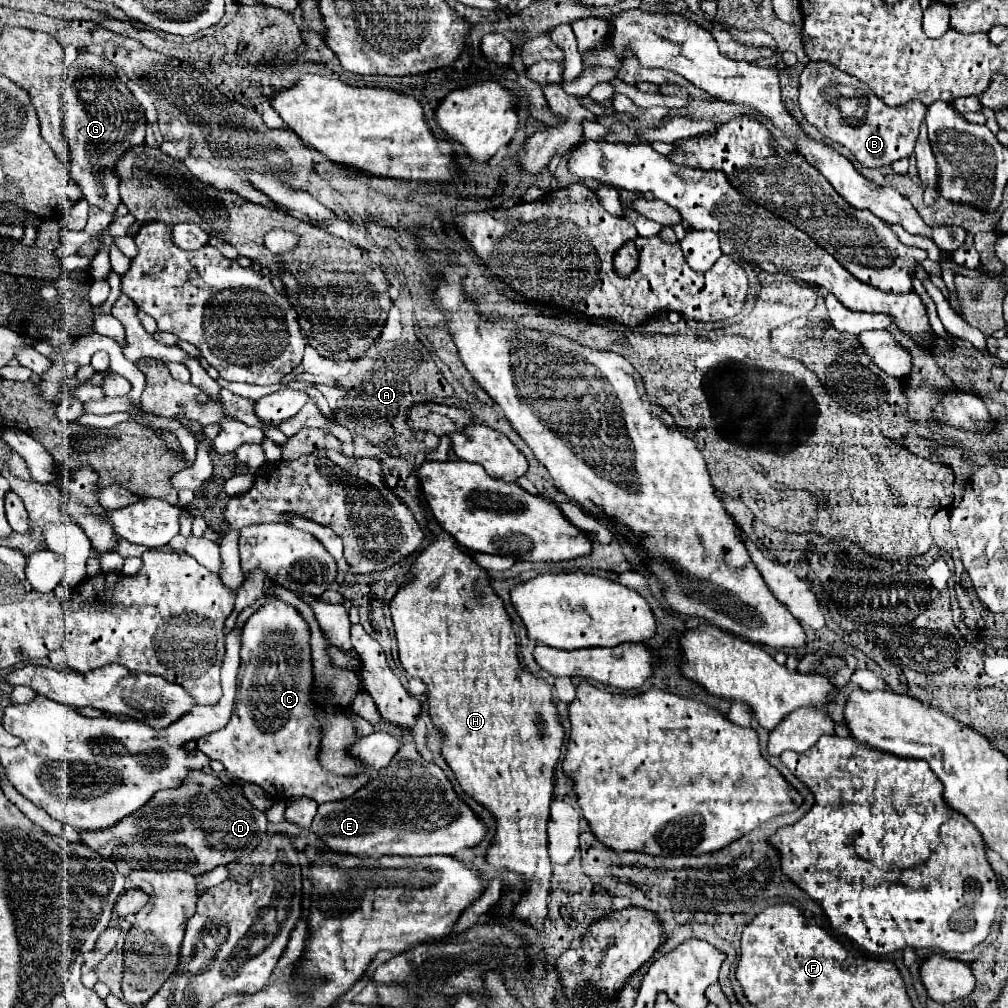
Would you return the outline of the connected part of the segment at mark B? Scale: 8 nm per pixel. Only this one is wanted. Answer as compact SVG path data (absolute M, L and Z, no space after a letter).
M811 61L805 65L799 77L799 109L803 117L825 135L827 141L835 141L849 149L865 167L883 167L897 159L909 157L919 135L919 125L927 115L927 107L919 105L919 101L887 107L857 77L847 75L825 61Z

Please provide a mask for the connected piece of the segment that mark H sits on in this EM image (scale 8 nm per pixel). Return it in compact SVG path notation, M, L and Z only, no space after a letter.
M429 509L427 517L435 541L415 559L415 565L411 567L413 577L391 601L399 663L411 677L419 677L427 685L427 713L443 735L441 755L455 773L463 793L483 805L497 823L495 837L485 853L487 863L527 875L525 889L515 901L511 917L537 931L543 931L549 913L547 905L553 877L547 851L547 823L551 817L549 807L553 799L555 767L563 745L561 737L565 737L563 727L551 701L551 687L535 675L525 673L519 663L519 645L513 623L503 607L503 601L489 587L485 569L481 569L471 559L469 551L461 549L455 539L433 521Z

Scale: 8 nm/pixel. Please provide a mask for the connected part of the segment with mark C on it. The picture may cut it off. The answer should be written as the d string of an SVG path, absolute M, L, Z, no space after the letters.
M267 593L267 603L243 625L239 675L243 677L247 667L257 667L253 669L253 681L257 683L267 679L269 687L243 689L239 685L229 723L197 741L199 751L203 751L209 759L221 761L231 777L263 787L275 801L287 801L291 797L303 795L315 799L317 803L341 801L343 797L349 797L359 787L363 787L373 773L387 767L399 749L399 741L393 735L373 733L347 747L347 753L367 767L365 773L341 777L321 767L321 721L317 719L319 705L311 701L313 665L309 635L309 625L301 613L295 607L279 601L275 595Z

